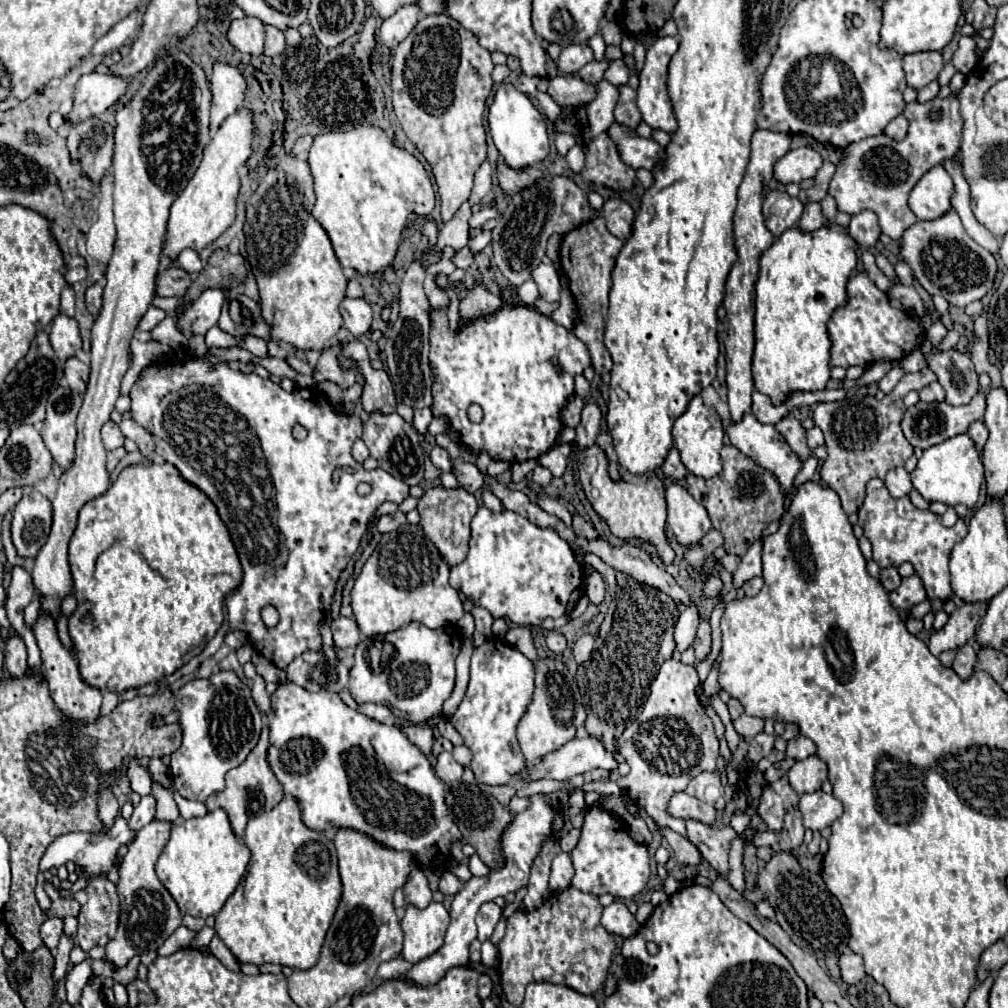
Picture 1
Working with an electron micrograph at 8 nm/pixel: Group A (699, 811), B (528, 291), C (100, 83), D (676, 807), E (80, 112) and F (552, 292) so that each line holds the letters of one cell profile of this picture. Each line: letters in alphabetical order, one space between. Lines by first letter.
A D
B
C E
F

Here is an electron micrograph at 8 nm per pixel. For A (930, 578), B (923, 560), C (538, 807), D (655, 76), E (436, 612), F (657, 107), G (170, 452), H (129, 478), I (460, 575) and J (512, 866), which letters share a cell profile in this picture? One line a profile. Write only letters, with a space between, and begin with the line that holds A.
A B
C J
D F
E
G
H
I

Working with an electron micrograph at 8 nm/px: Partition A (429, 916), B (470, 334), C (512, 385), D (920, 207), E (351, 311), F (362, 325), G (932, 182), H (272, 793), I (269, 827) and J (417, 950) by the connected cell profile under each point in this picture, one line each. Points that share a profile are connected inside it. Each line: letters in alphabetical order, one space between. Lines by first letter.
A J
B C
D G
E F
H
I

